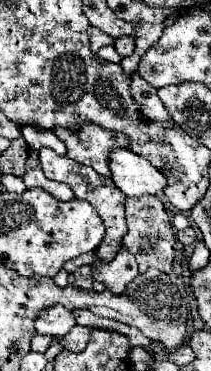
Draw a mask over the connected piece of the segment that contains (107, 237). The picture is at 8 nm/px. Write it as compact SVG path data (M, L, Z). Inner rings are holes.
M40 149L40 167L42 167L42 171L44 171L44 175L48 179L54 179L54 181L60 181L60 183L70 185L70 189L74 191L74 195L78 199L88 201L98 211L100 219L104 221L106 233L104 233L104 239L102 239L100 247L94 251L94 257L100 263L112 261L116 257L118 249L122 247L122 237L126 235L126 219L124 219L124 199L126 197L124 197L124 193L112 183L110 177L102 177L94 169L90 169L90 167L78 165L76 161L72 161L68 157L60 157L52 149Z

